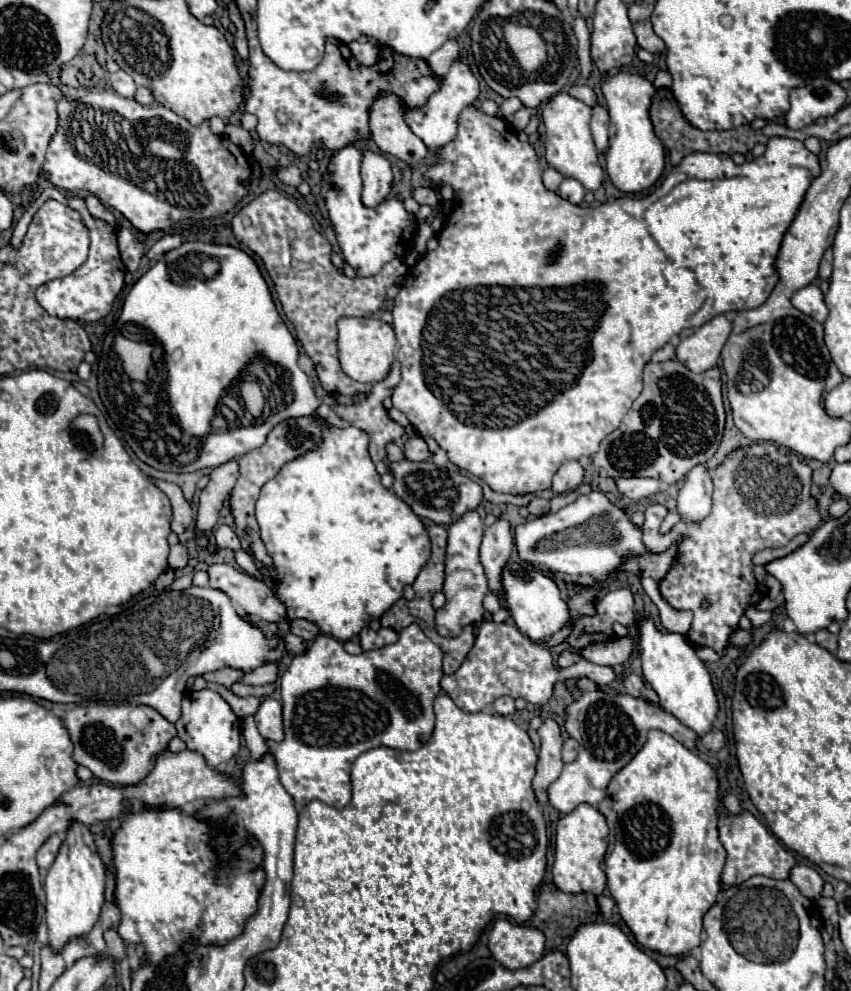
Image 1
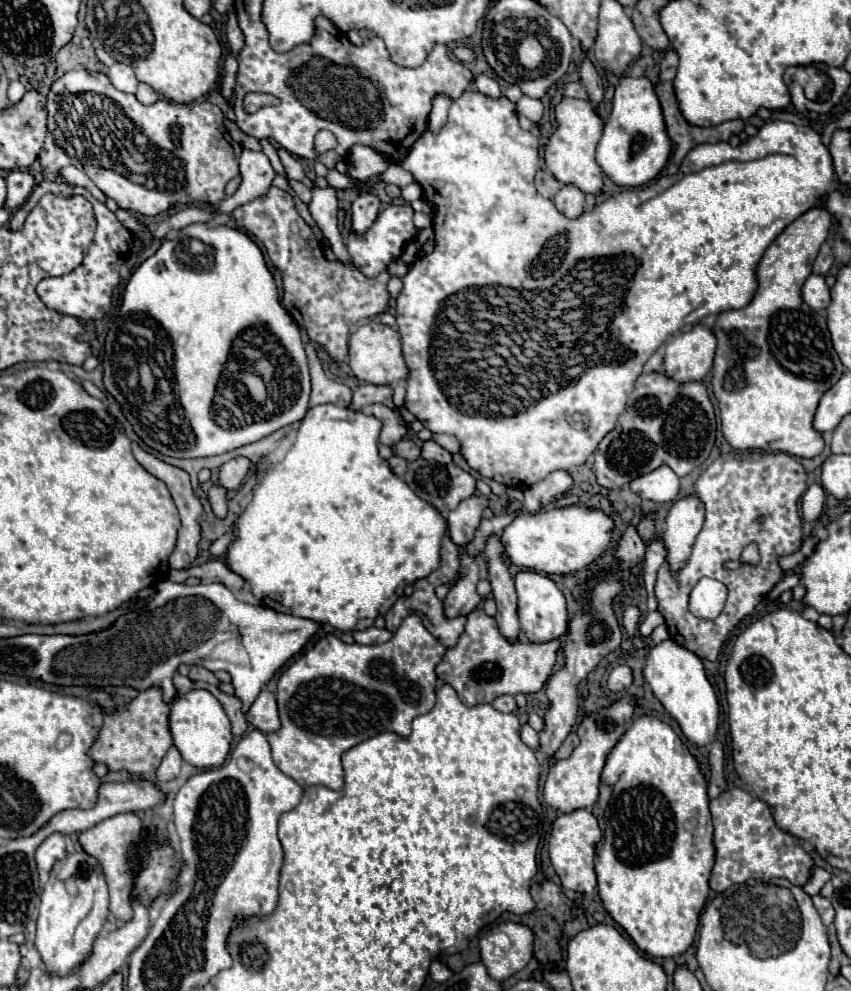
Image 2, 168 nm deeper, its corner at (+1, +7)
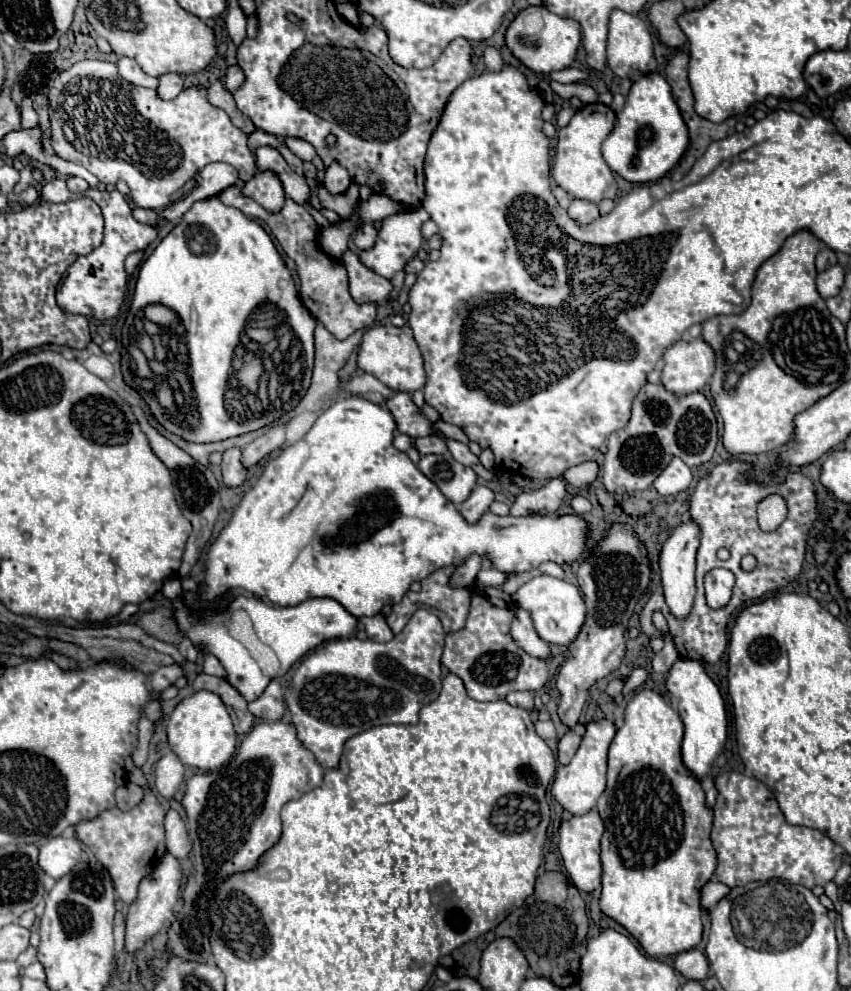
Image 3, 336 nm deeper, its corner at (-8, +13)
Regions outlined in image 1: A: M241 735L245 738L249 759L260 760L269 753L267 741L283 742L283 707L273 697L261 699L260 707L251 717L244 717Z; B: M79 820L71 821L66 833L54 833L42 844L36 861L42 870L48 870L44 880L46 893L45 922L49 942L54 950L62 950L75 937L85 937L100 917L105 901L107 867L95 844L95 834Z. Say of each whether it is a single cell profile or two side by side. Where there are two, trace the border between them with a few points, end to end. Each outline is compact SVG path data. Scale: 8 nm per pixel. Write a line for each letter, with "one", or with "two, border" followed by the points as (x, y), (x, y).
A: two, border (252, 716), (259, 733), (267, 740)
B: two, border (64, 834), (57, 852), (49, 869)

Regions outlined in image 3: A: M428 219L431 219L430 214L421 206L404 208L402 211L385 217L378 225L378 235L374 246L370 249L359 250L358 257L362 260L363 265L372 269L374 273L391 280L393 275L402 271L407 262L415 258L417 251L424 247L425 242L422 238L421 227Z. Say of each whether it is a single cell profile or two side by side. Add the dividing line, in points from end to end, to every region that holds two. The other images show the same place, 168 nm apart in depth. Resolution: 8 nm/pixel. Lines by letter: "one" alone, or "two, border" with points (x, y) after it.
A: one

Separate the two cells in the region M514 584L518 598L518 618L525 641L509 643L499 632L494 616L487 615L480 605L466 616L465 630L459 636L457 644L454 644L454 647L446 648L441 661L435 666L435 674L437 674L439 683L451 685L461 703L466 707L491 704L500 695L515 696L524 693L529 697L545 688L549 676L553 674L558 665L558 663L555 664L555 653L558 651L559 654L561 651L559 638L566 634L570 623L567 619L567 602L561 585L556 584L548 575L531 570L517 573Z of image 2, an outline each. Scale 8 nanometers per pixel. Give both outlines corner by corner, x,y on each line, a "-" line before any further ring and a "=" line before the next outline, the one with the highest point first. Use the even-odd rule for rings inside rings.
523,570
514,578
518,598
518,618
525,641
548,643
559,640
568,631
567,602
561,585
556,584
548,575
=
477,606
466,616
465,630
454,647
446,648
435,674
439,683
449,684
466,707
491,704
500,695
515,696
524,693
531,696
542,688
557,667
555,653
561,651
560,640
548,643
517,641
509,643
499,632
494,616
487,615
482,606

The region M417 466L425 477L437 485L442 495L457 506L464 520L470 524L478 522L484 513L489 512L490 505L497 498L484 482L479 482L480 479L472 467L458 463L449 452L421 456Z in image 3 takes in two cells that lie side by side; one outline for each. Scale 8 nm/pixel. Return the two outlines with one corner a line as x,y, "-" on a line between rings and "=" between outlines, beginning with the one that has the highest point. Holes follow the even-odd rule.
449,452
421,456
417,466
455,506
466,501
480,481
472,467
458,463
=
478,482
466,501
458,504
457,508
466,522
474,524
480,520
484,513
489,512
489,507
496,498
497,495
484,482

